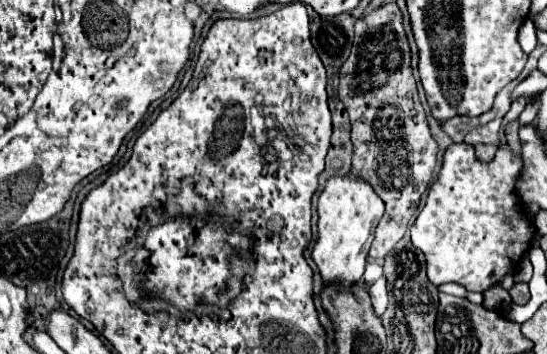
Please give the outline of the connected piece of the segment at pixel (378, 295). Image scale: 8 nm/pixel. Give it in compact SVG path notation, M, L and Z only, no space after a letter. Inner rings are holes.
M380 277L380 279L368 289L368 293L370 293L370 299L372 299L372 307L374 307L374 311L376 311L376 317L382 317L384 311L386 311L386 307L388 307L386 279Z

